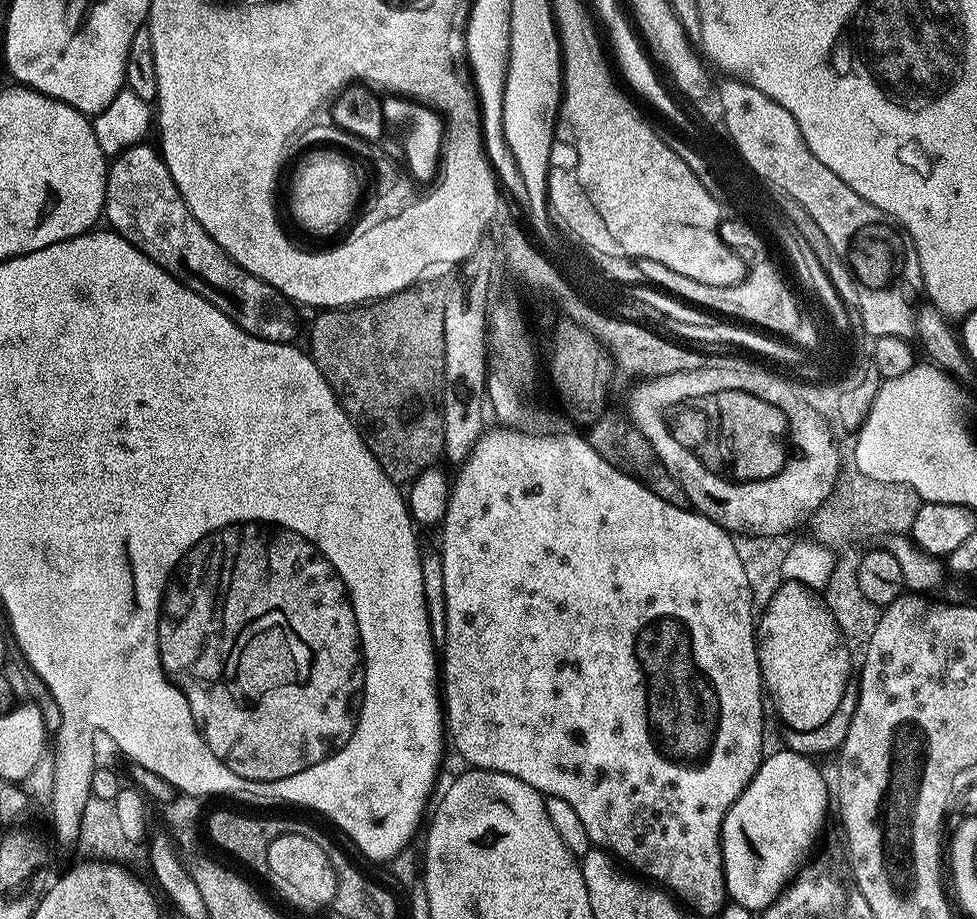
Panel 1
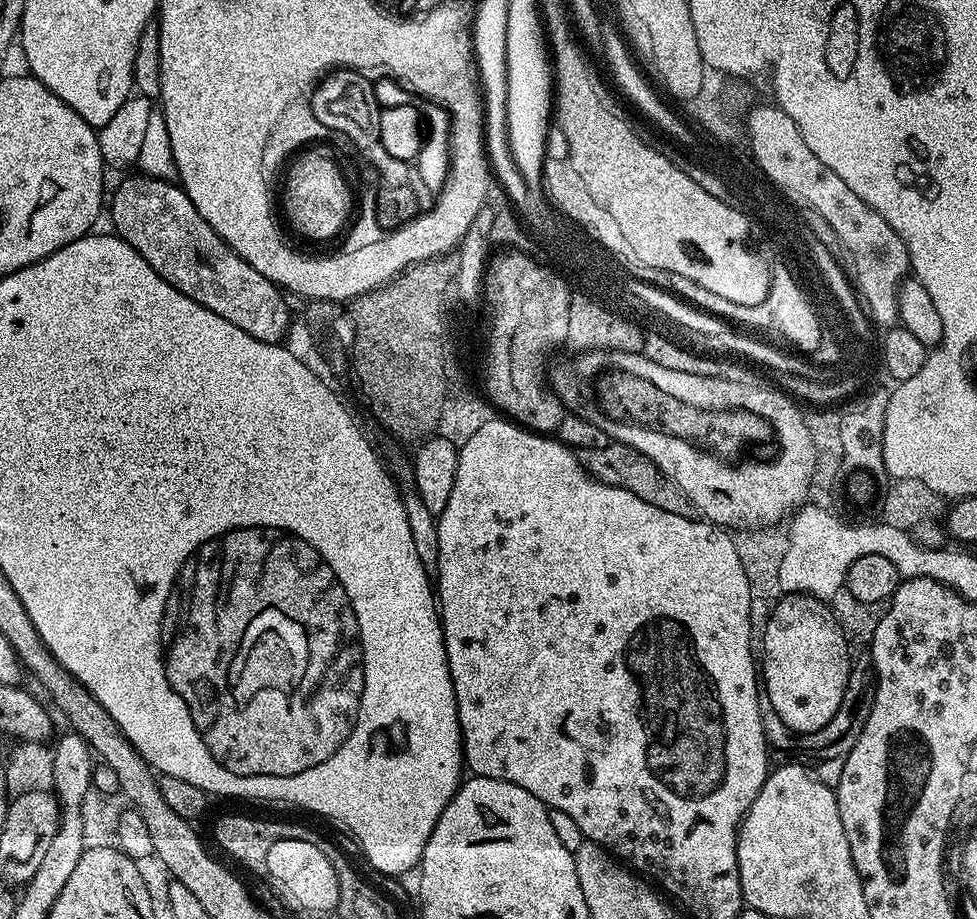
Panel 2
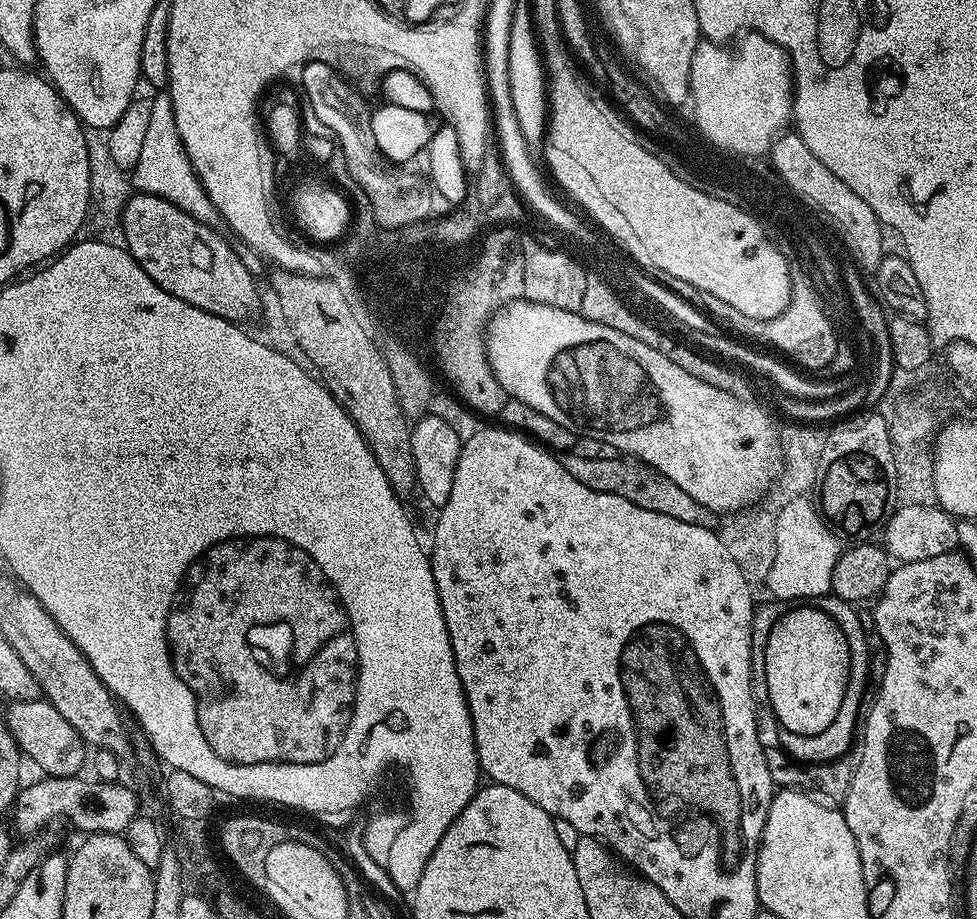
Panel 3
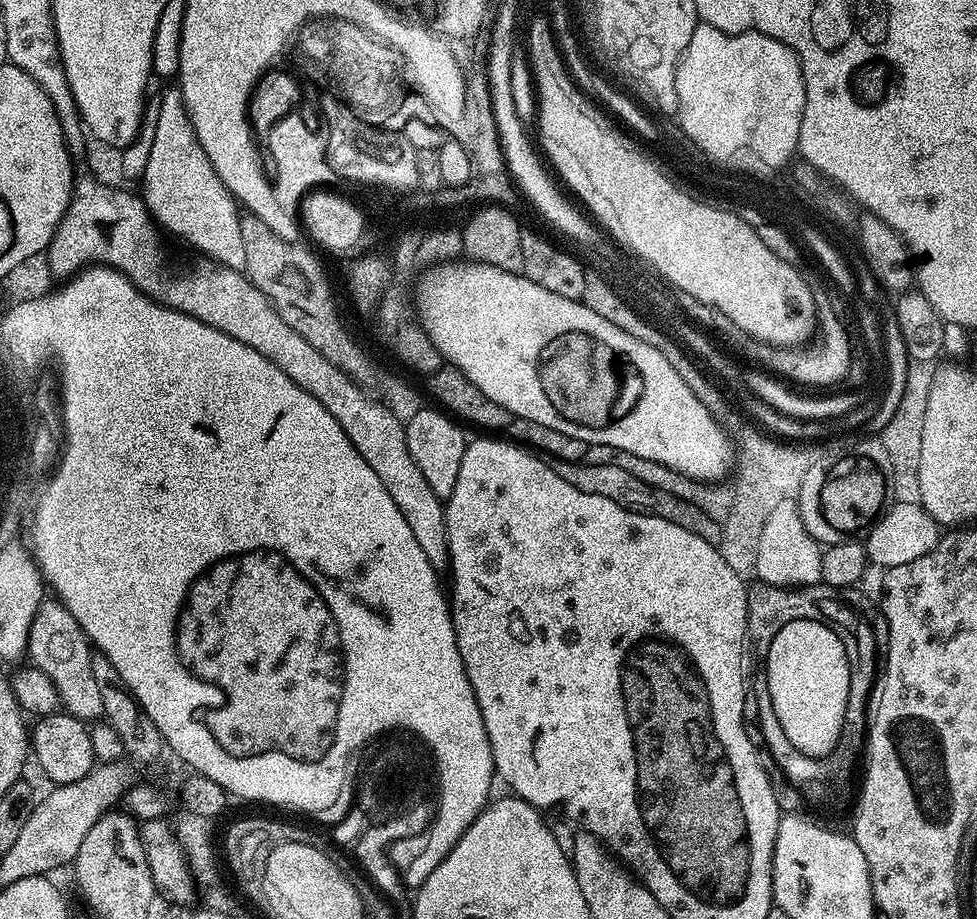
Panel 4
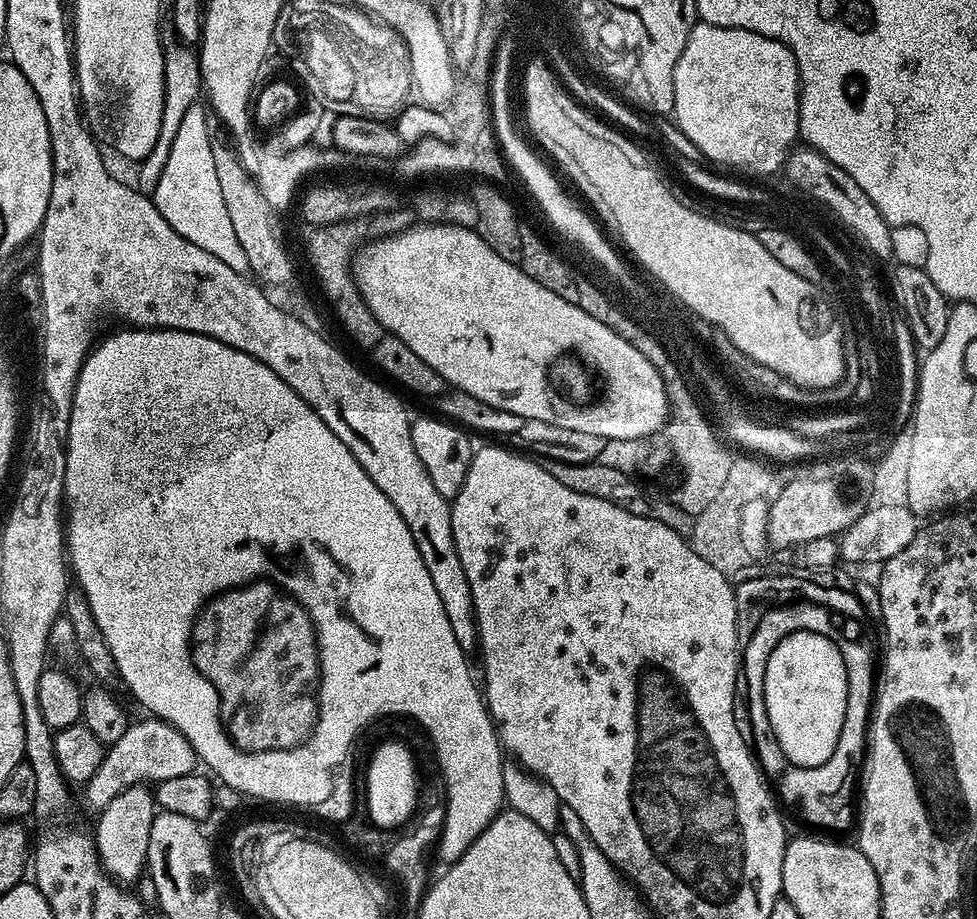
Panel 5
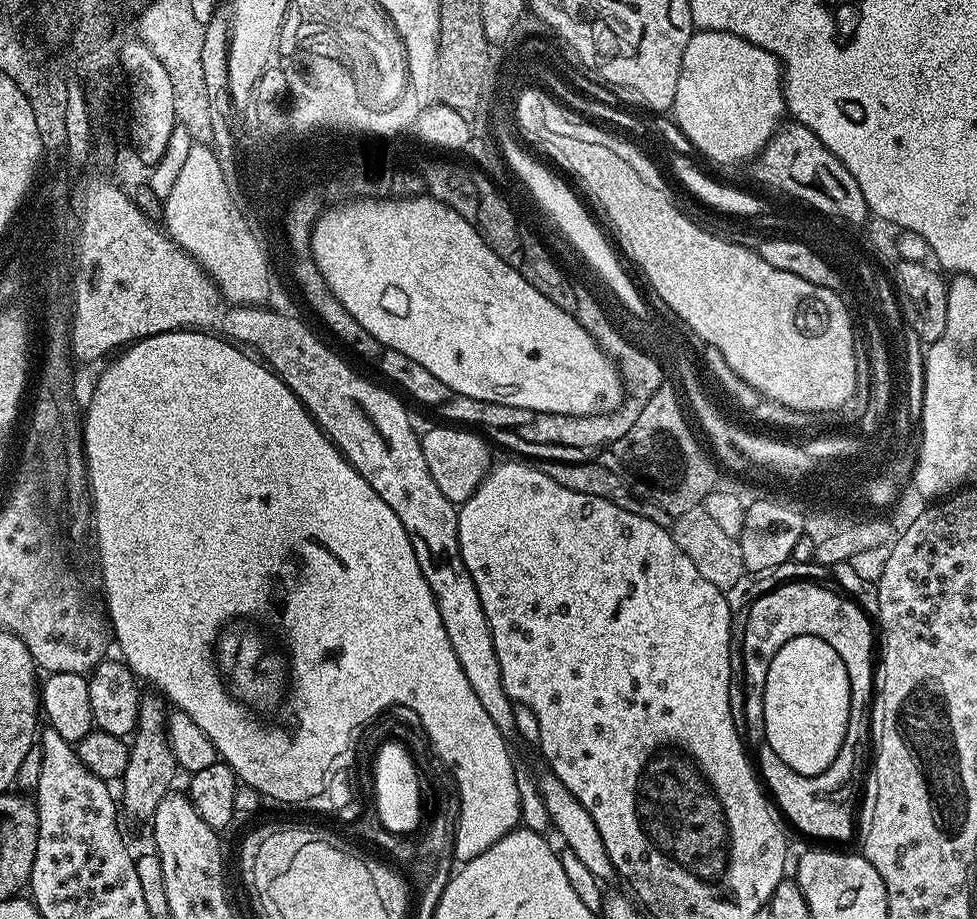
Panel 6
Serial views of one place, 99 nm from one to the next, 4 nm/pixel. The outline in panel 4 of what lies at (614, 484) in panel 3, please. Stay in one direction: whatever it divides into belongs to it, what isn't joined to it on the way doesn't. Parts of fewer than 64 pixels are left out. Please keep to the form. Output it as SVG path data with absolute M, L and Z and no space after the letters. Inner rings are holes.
M578 460L551 461L554 474L558 478L566 478L570 486L582 490L582 494L598 494L602 498L610 498L610 502L618 502L626 510L666 518L666 522L674 522L674 526L682 526L682 530L690 530L690 534L698 534L698 538L706 538L706 542L719 545L721 542L721 521L710 518L706 510L694 506L694 502L686 502L686 498L678 498L678 494L668 494L666 490L658 490L654 486L646 486L642 478L634 478L622 466L590 466Z

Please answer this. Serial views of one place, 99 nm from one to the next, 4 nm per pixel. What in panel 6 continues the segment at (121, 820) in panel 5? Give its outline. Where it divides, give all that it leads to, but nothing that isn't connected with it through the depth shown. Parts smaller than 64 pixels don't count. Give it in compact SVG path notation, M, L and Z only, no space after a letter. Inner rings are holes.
M149 692L139 699L138 722L136 730L130 736L128 765L122 777L124 789L118 792L118 804L132 820L151 821L154 810L158 810L158 802L173 791L172 779L178 773L178 765L171 742L166 731L168 706L159 693Z

